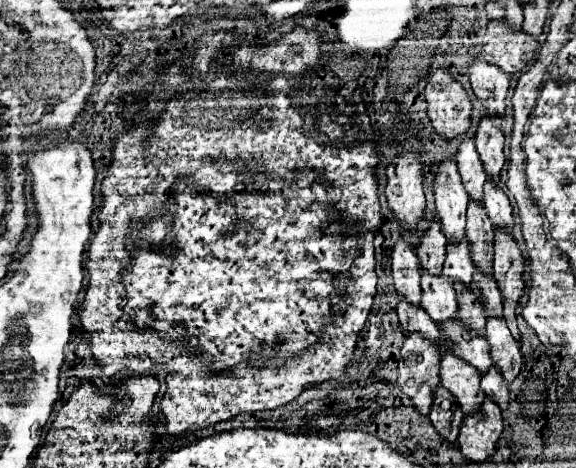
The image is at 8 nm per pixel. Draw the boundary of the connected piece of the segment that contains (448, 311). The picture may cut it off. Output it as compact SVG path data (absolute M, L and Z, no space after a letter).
M422 272L422 308L438 326L450 318L458 318L456 292L450 286L448 278Z

